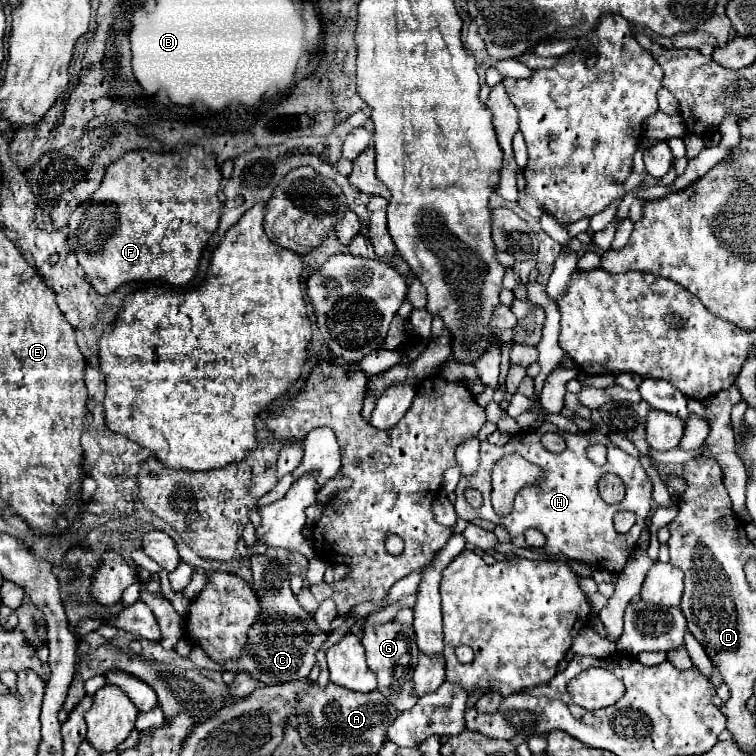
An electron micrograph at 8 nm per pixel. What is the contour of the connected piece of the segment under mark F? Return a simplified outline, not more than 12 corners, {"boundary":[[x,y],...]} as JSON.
{"boundary":[[130,151],[68,221],[90,285],[186,287],[216,157]]}

